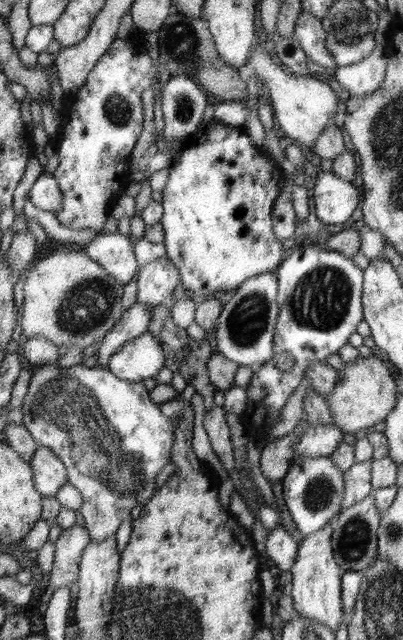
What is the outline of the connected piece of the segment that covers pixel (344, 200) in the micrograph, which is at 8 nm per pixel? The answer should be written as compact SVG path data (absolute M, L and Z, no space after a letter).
M319 170L310 192L312 217L319 223L345 223L359 205L359 189L332 171Z

